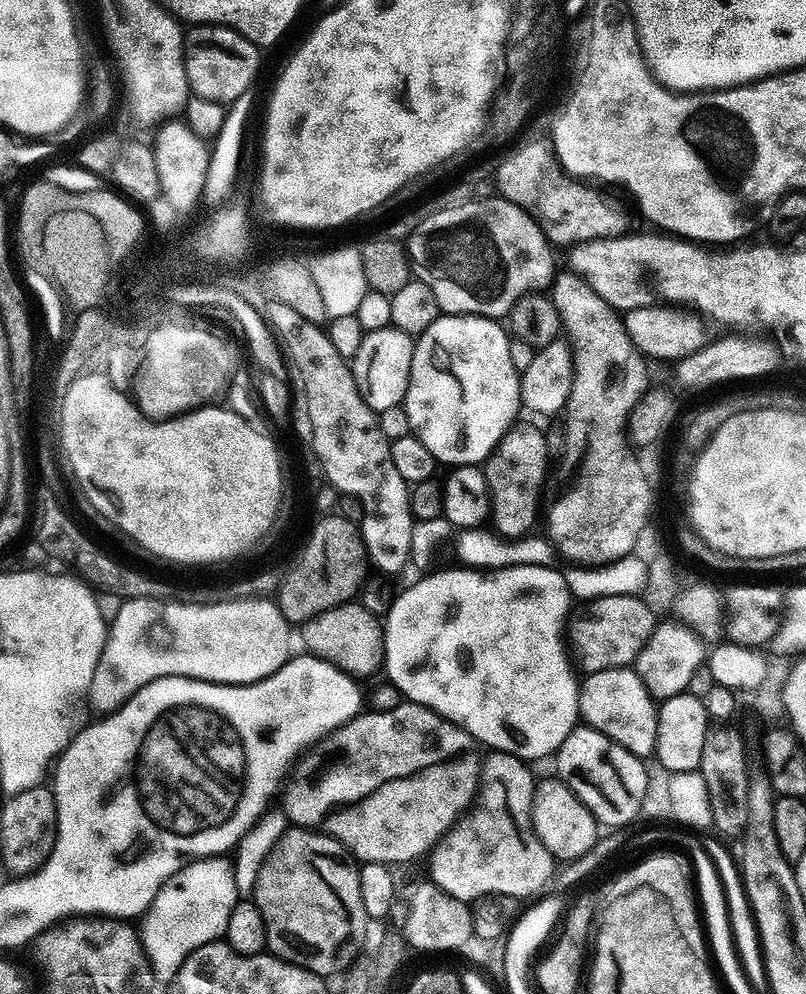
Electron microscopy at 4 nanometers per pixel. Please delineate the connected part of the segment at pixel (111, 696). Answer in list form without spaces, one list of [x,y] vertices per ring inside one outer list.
[[[133,596],[121,604],[124,605],[107,625],[104,649],[88,689],[88,699],[100,714],[115,712],[142,686],[163,676],[188,676],[192,680],[210,680],[213,684],[254,684],[277,672],[290,659],[288,647],[292,644],[292,636],[288,633],[288,619],[268,598],[183,604],[180,598]]]

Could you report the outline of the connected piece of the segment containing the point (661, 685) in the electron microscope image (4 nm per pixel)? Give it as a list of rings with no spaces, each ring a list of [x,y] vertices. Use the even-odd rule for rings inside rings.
[[[674,618],[666,621],[665,624],[664,621],[657,623],[646,646],[642,646],[642,650],[636,655],[634,670],[642,678],[652,699],[659,702],[688,691],[694,670],[705,667],[705,664],[706,641],[695,628]]]

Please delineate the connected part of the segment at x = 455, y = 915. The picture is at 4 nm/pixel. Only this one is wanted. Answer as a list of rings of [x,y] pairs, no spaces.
[[[424,878],[402,888],[406,898],[406,916],[402,922],[405,940],[416,950],[424,952],[459,951],[462,944],[473,936],[471,907],[463,900],[442,891],[431,879]]]

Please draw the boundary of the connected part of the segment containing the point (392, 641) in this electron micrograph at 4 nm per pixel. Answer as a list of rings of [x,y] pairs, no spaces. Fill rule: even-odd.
[[[513,564],[507,568],[498,568],[495,570],[477,570],[475,568],[465,568],[463,566],[455,566],[456,568],[444,568],[441,572],[436,572],[437,570],[429,571],[421,580],[416,580],[400,597],[393,599],[391,601],[390,607],[383,617],[382,627],[384,630],[384,662],[382,665],[382,672],[388,676],[386,677],[387,683],[392,684],[393,687],[400,692],[401,697],[405,701],[411,702],[413,704],[421,704],[426,706],[430,710],[434,710],[438,715],[443,718],[443,720],[448,720],[452,724],[457,724],[462,730],[466,730],[472,736],[472,739],[476,741],[477,744],[483,746],[485,749],[494,752],[505,752],[511,756],[516,756],[518,759],[525,762],[531,762],[542,758],[543,756],[555,756],[556,751],[562,746],[562,742],[566,742],[566,738],[575,730],[578,726],[578,721],[580,720],[580,680],[578,675],[576,676],[577,669],[574,667],[572,669],[572,664],[568,661],[568,652],[570,656],[570,648],[566,643],[566,629],[570,624],[570,615],[568,616],[568,611],[571,610],[572,604],[574,605],[574,597],[571,592],[569,592],[566,582],[564,581],[563,571],[556,566],[545,566],[542,564]]]

